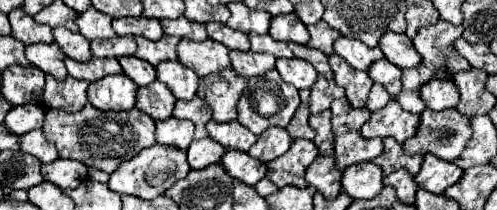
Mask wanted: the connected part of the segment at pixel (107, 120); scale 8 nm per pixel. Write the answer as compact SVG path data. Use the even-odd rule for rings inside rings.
M86 104L80 112L74 114L46 112L42 130L46 140L56 144L56 150L62 158L80 160L82 164L104 170L108 174L112 174L124 162L124 158L130 160L140 150L156 144L154 120L150 120L150 116L138 112L136 108L126 112L102 112L92 104Z

